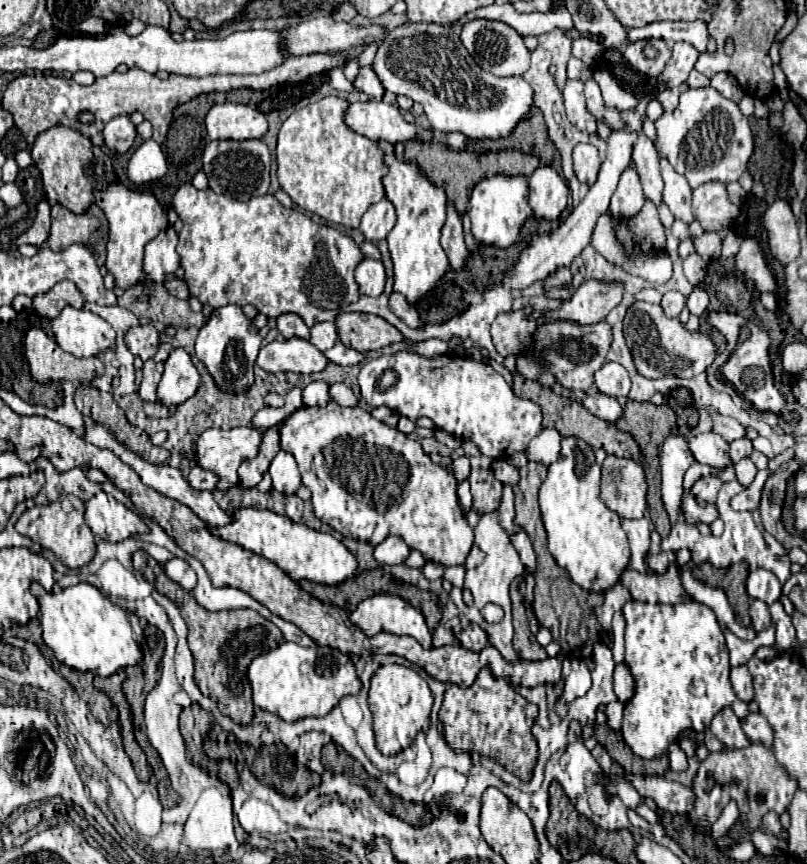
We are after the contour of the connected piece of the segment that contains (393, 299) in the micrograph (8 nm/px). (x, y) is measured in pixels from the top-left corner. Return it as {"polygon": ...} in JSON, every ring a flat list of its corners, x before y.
{"polygon":[[393,292,389,296,389,308,393,310,395,316,399,316,407,326,419,326,421,320,419,320,419,314,417,310,407,302,407,298,399,292]]}

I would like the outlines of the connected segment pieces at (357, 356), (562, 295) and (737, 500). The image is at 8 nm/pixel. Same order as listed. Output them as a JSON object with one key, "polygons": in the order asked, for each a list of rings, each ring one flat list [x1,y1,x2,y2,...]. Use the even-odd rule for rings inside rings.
{"polygons":[[[337,342,333,348,325,350,323,354,329,362,333,362,337,366,353,366,353,364,359,364,365,358,365,354,351,350,351,348,345,348,341,342]],[[557,268,553,274,549,274,545,280,543,280,543,292,547,298,553,298,553,300,561,300,561,302,567,302,571,300,573,296,573,288,571,288,571,280,573,280,573,272,571,268]],[[763,468,761,472,759,472,759,478,755,480,755,482,751,482,751,486,747,486,741,494,737,494,737,496,733,496,731,498,731,508,733,510,755,510,757,508,757,504,759,504,759,500,761,500,761,488,763,488,763,484,765,484,765,480,771,476,773,472,769,472,767,468]]]}

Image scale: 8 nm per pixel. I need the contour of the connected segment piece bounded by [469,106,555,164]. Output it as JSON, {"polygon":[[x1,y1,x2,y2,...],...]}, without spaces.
{"polygon":[[537,106,531,108,529,118,523,118,523,122,519,122,519,126,515,126,515,130,507,136,507,138,499,138,499,140,469,140,469,148,475,152,497,152,497,150,505,150,505,148,517,148,523,152,533,152,535,156,539,156,539,160,543,164,551,164,553,160,553,142,547,136,547,126,543,122,543,114]]}

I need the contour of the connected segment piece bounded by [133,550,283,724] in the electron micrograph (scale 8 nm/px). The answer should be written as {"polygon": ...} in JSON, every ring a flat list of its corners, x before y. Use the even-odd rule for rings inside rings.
{"polygon":[[137,550,133,554,133,568,139,570,153,586,163,586,163,594,179,606,189,628,187,642,195,658,195,682,199,690,217,702,221,714,233,718,237,724,249,724,253,718,253,702,247,666,255,656,265,654,283,642,281,630,255,610,205,610,187,590,183,590,177,582,171,582,167,574,163,574,163,566,155,562,145,550]]}

